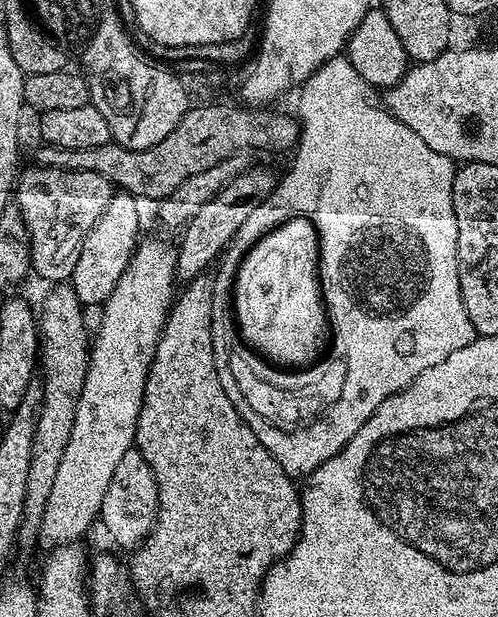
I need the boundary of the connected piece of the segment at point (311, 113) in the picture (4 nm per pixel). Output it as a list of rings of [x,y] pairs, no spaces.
[[[338,56],[324,62],[300,87],[299,93],[301,93],[301,103],[298,104],[297,110],[295,109],[295,114],[299,119],[301,136],[295,147],[295,153],[292,155],[292,157],[294,156],[293,163],[290,164],[285,179],[282,182],[280,179],[274,185],[273,191],[257,205],[255,212],[251,212],[251,216],[247,216],[246,222],[239,227],[239,232],[235,232],[235,236],[229,242],[229,247],[225,249],[225,253],[216,263],[215,271],[217,270],[217,274],[212,275],[213,351],[217,361],[219,380],[225,390],[229,391],[230,400],[237,403],[239,396],[237,389],[233,388],[233,377],[230,376],[229,365],[227,365],[227,360],[231,357],[228,340],[235,333],[235,307],[231,297],[231,287],[237,277],[237,269],[241,267],[241,262],[245,259],[249,249],[263,235],[280,226],[281,223],[288,222],[290,218],[298,216],[308,218],[317,228],[321,292],[325,300],[325,309],[332,333],[335,338],[337,334],[338,339],[336,341],[339,343],[340,353],[346,358],[347,380],[344,382],[344,394],[341,394],[340,403],[336,405],[333,411],[314,417],[310,421],[313,422],[310,426],[309,423],[302,425],[301,429],[296,430],[292,436],[277,434],[277,430],[265,426],[265,422],[261,422],[261,418],[257,418],[257,414],[253,414],[253,410],[249,410],[249,406],[239,407],[243,420],[251,428],[251,432],[255,432],[255,436],[263,444],[263,448],[267,448],[267,452],[271,452],[271,456],[275,456],[275,460],[290,476],[298,476],[297,474],[308,476],[312,470],[319,468],[327,460],[331,460],[331,456],[338,454],[347,444],[347,440],[351,440],[351,436],[355,436],[355,432],[359,432],[359,428],[363,428],[363,424],[367,424],[367,420],[375,412],[375,408],[379,408],[379,404],[383,404],[383,400],[387,400],[392,394],[398,394],[400,390],[410,386],[427,368],[435,368],[435,364],[443,364],[443,360],[447,360],[447,356],[451,356],[451,352],[459,352],[459,348],[471,344],[475,337],[473,325],[467,316],[467,308],[463,308],[463,296],[459,288],[459,264],[457,263],[459,228],[455,228],[455,208],[453,207],[453,176],[455,173],[453,159],[435,152],[435,148],[427,148],[427,144],[423,144],[423,140],[419,140],[419,136],[415,136],[415,132],[411,132],[411,128],[407,128],[407,124],[403,124],[394,114],[389,113],[378,103],[377,107],[369,99],[371,87],[361,81],[359,72],[355,72],[355,68],[349,63],[348,57]]]

